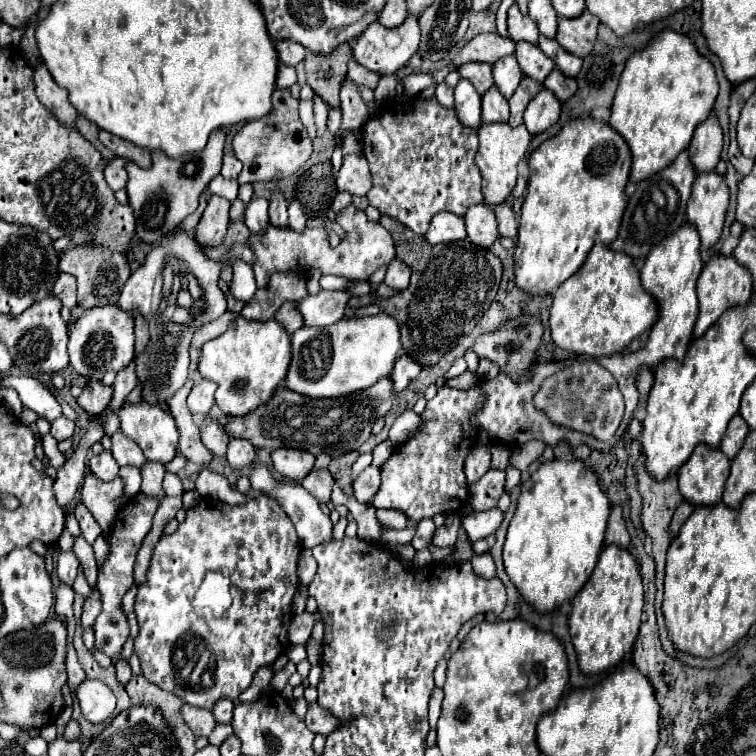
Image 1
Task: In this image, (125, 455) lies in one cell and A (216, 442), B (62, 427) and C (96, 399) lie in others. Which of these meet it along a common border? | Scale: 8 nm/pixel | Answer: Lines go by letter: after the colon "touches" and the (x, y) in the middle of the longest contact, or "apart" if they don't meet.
A: apart
B: apart
C: apart

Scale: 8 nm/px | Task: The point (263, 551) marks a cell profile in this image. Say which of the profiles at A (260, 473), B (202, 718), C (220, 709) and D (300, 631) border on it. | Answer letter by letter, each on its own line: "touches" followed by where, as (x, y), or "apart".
A: touches (286, 515)
B: touches (198, 706)
C: touches (221, 699)
D: touches (288, 628)

